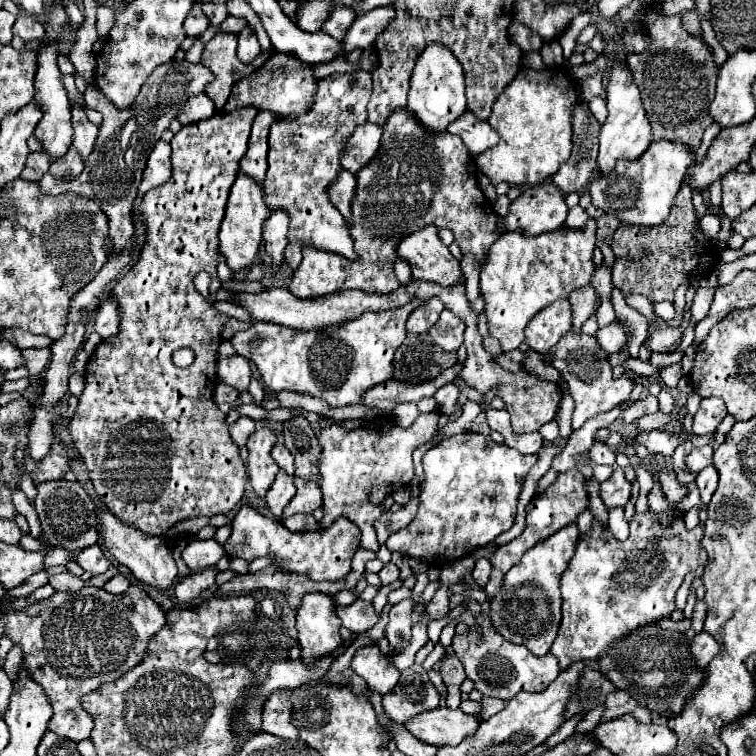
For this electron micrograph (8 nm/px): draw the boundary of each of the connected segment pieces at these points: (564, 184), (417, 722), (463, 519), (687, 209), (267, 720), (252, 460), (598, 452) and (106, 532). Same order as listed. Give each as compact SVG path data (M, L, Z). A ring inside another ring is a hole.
M577 105L573 121L573 153L569 161L565 161L561 169L551 177L553 185L559 187L563 195L581 191L593 177L599 147L597 135L599 135L599 121L595 117L587 117L581 105Z
M437 707L433 711L425 711L425 715L415 715L405 727L423 743L443 747L457 745L469 735L477 733L479 719L475 715L467 715L461 709Z
M481 433L445 437L423 455L425 479L419 485L419 509L415 519L389 535L389 551L427 563L449 563L493 541L515 521L517 499L537 455L521 455L505 443L495 443Z
M689 189L677 193L673 211L661 227L629 227L627 223L621 223L615 231L611 249L615 253L611 271L613 289L619 289L625 297L633 293L645 295L653 303L673 301L679 285L693 281L693 275L709 275L709 271L721 263L715 243L705 237L699 225Z
M293 689L273 691L263 707L263 731L281 739L297 739L297 729L291 723Z
M269 427L253 431L247 441L249 481L259 497L265 497L267 489L271 487L271 483L279 471L277 463L273 463L273 457L271 457L271 449L275 443L277 443L277 435Z
M595 443L589 451L589 459L599 463L599 465L613 465L615 463L615 453L605 443Z
M103 509L103 513L99 515L99 531L103 537L103 547L125 567L131 569L133 577L137 577L139 581L157 587L157 589L167 589L173 579L177 577L177 565L175 559L171 555L169 545L165 543L163 537L147 537L141 531L137 531L135 527L129 527L121 521L117 521L107 509Z

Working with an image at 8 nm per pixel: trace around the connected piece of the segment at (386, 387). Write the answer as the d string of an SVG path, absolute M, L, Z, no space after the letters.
M453 365L449 371L443 371L441 375L437 375L437 379L431 379L429 383L397 383L397 381L385 381L379 383L377 387L371 387L365 395L365 405L371 407L379 407L383 413L389 413L395 409L395 405L405 403L405 401L419 401L425 395L431 397L435 395L435 391L447 383L453 381L453 377L459 373L461 365Z

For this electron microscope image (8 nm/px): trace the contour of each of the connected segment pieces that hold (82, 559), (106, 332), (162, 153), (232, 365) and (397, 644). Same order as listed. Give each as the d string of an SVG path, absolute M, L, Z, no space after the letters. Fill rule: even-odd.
M93 545L93 547L87 547L85 551L81 551L77 555L77 563L91 575L101 575L111 567L109 559L105 557L105 553L99 545Z
M105 299L95 313L95 331L101 335L101 339L113 337L119 331L119 315L117 315L117 303L113 299Z
M157 141L155 149L151 151L149 159L147 159L147 167L143 171L143 181L139 185L139 193L145 195L145 191L159 187L161 183L165 183L171 175L171 163L169 163L169 155L171 155L171 147L167 141Z
M241 355L223 357L217 363L217 375L219 375L219 381L231 385L233 389L247 391L249 377L251 377L249 361L245 357L241 357Z
M413 599L399 601L389 611L385 637L389 641L389 647L393 649L391 655L403 653L411 643L411 611L413 611Z

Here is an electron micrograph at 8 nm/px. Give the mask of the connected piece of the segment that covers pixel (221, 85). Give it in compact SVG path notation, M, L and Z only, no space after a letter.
M219 31L205 45L205 51L203 51L203 57L201 57L201 61L209 63L209 67L213 67L213 73L217 75L217 79L213 83L209 83L209 87L205 87L205 93L213 99L217 109L221 109L225 105L225 99L229 97L233 83L237 83L237 79L243 79L245 75L251 75L267 59L267 55L261 53L257 57L257 63L253 63L253 67L245 67L237 59L235 49L237 49L235 35Z

